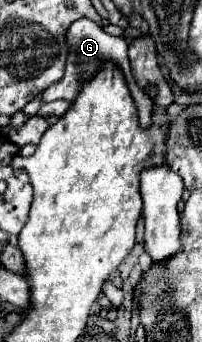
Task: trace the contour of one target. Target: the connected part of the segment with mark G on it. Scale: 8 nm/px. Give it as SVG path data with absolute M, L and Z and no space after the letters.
M79 18L67 30L67 48L69 48L69 56L67 56L65 74L63 74L63 78L59 82L55 82L53 86L49 86L43 92L43 102L53 102L53 100L59 100L59 98L73 102L77 98L77 94L81 92L81 88L85 86L85 82L89 82L105 62L113 62L121 70L121 74L125 76L125 82L127 82L127 86L131 90L131 96L133 96L137 112L139 112L139 126L149 128L153 124L153 100L137 86L137 82L135 82L133 74L131 74L129 56L127 56L129 44L125 42L125 38L117 38L117 36L107 34L103 30L103 26L99 26L97 22L93 22L89 18Z

